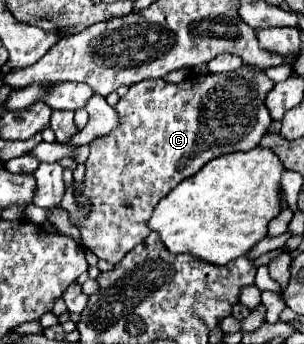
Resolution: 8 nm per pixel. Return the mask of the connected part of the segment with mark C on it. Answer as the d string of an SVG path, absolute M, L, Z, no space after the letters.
M246 66L236 72L190 76L180 84L170 84L162 78L132 84L126 96L122 96L116 104L116 112L122 118L120 128L90 142L84 190L80 198L80 202L92 204L88 220L80 226L84 246L108 262L120 262L126 252L142 244L150 234L148 218L152 216L156 204L172 192L172 188L176 188L184 178L196 174L212 158L246 152L258 146L260 138L272 124L270 112L264 106L264 98L272 88L274 82L266 74L256 76Z

